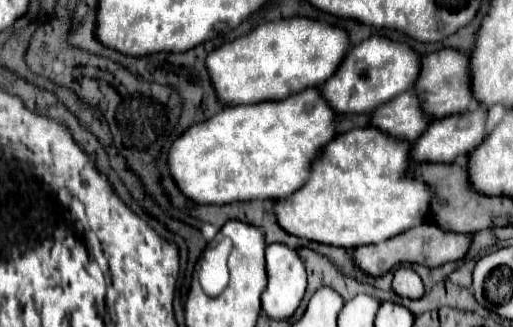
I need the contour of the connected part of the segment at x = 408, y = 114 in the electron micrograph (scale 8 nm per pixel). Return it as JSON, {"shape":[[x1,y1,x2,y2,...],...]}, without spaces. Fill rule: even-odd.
{"shape":[[413,91,409,93,401,93,399,97,395,97,389,103,379,105,369,119,369,125,389,133,391,137,397,137,399,141,417,141,417,137,421,135,421,131,429,125,429,117,425,117,425,113,421,113,419,107,419,99]]}

